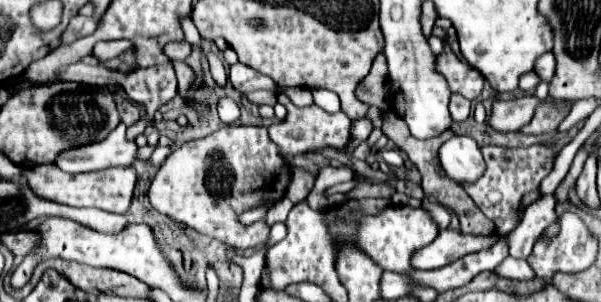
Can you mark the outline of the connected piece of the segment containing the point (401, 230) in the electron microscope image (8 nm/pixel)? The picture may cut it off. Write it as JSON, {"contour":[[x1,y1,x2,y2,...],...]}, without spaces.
{"contour":[[391,206,377,216,361,216,361,214,353,214,353,216,361,218,359,236,357,236,359,248,365,248,373,256,373,260,377,260,377,264,381,264,385,270,393,270,393,272,411,270,409,256,417,248,423,248,425,244,431,244,433,238,437,238,437,234,439,234,437,222,423,208]]}

